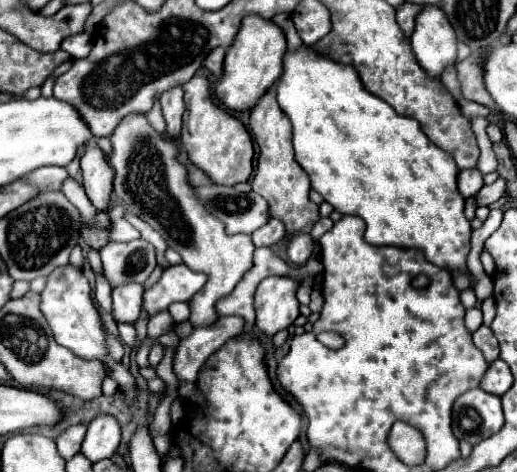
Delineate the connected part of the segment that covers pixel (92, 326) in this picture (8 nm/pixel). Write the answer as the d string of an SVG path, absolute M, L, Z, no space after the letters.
M70 264L68 266L60 266L58 270L54 270L48 276L46 288L42 290L40 310L44 312L48 324L50 324L52 332L54 332L56 342L60 346L72 350L80 358L86 358L86 360L98 358L98 360L102 360L104 366L106 366L106 370L108 370L108 376L114 378L114 380L118 380L122 392L126 396L126 402L132 404L132 400L134 400L134 378L130 376L128 368L124 368L120 362L114 362L108 356L108 350L106 350L106 344L104 344L104 332L102 332L100 316L98 316L98 310L96 310L96 302L92 298L90 284L84 278L82 270L72 268Z

